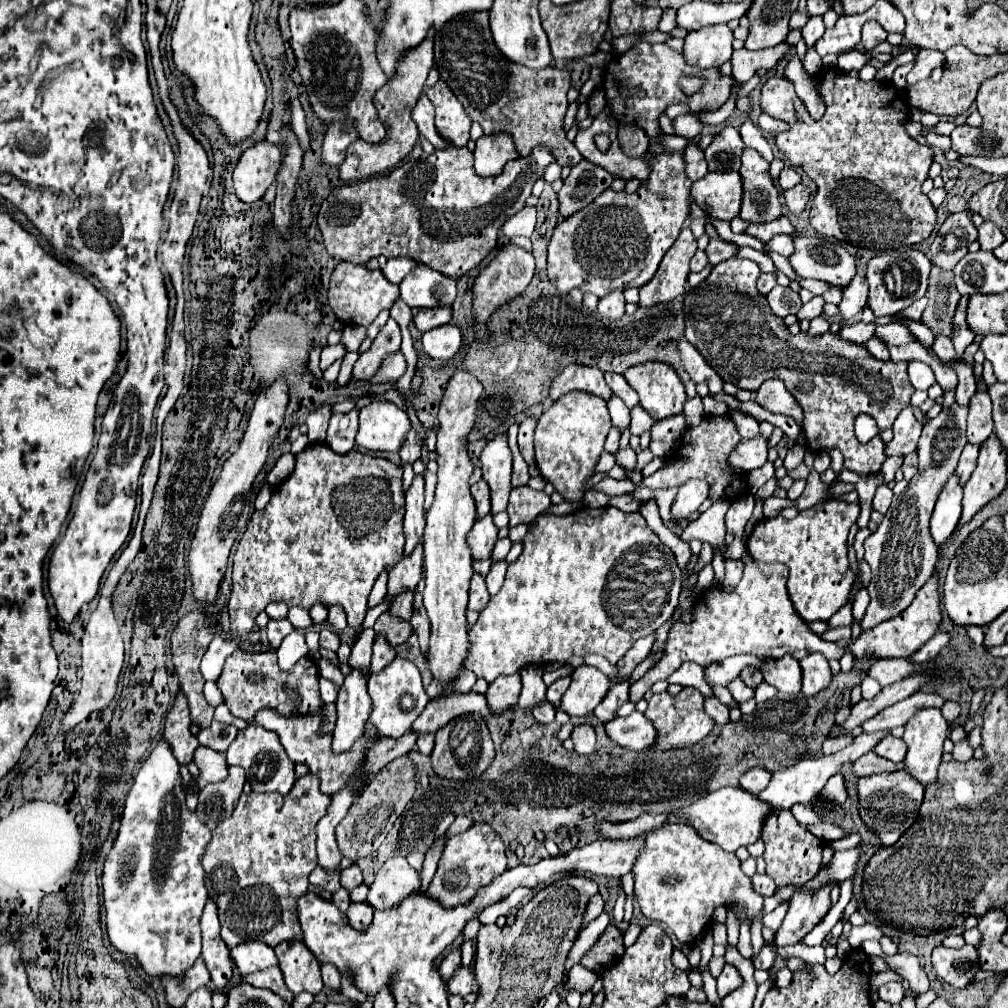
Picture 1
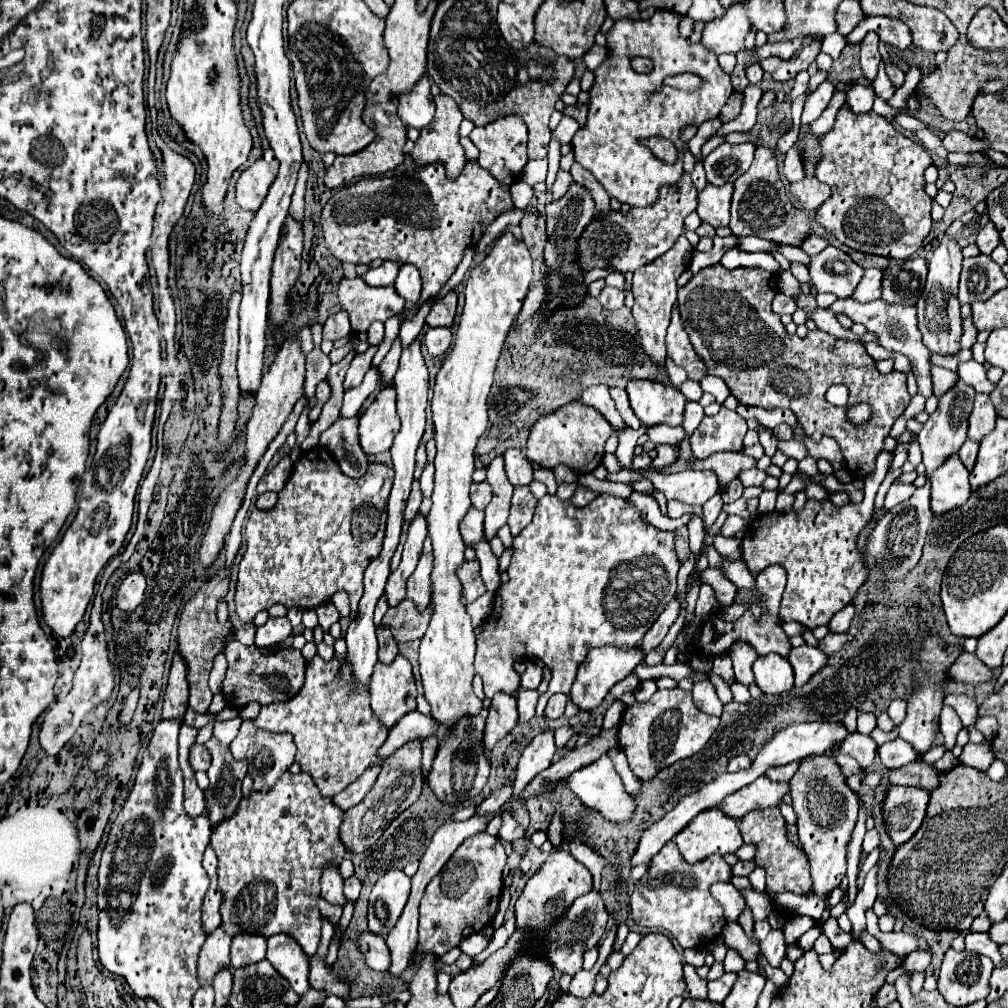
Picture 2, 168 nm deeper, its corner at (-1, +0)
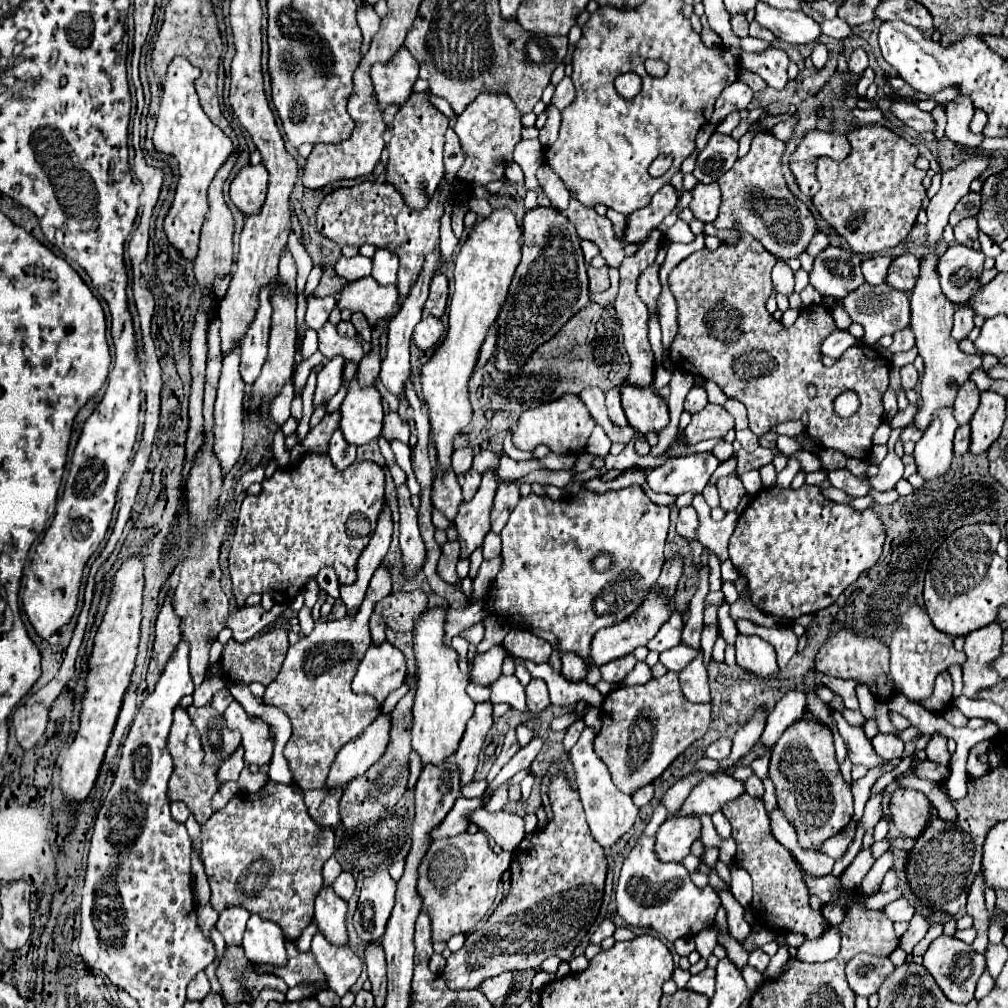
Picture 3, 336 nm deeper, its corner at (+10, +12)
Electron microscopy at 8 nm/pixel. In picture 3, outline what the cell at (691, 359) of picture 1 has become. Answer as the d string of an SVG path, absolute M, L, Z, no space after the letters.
M652 264L638 278L638 296L646 302L650 314L656 320L660 320L660 314L658 314L658 298L660 298L660 292L662 292L662 284L658 280L658 270L660 270L660 266L658 264Z

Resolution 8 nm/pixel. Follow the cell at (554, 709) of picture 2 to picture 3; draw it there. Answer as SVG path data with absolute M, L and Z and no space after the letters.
M532 680L532 682L526 686L526 704L528 704L528 710L530 710L532 714L542 712L542 710L550 704L548 686L546 686L544 680Z

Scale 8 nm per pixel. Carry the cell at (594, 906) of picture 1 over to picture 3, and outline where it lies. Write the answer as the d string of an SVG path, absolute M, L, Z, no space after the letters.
M562 772L554 776L548 794L554 818L548 820L546 828L526 834L518 852L512 852L512 888L508 898L480 930L466 936L458 952L448 956L442 978L450 990L478 988L486 978L502 972L538 970L548 956L568 960L596 922L606 878L604 848L594 840L578 792L568 786Z

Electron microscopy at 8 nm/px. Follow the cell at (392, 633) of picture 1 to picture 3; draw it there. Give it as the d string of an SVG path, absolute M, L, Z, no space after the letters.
M420 588L412 592L392 592L376 604L376 614L380 614L394 632L410 632L414 616L424 612L426 606L428 598Z

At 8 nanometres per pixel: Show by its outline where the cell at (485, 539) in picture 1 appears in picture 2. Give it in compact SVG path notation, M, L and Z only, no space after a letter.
M469 508L469 512L463 516L459 532L461 532L465 544L485 540L485 536L483 536L483 516L485 514L481 510L477 510L477 508Z

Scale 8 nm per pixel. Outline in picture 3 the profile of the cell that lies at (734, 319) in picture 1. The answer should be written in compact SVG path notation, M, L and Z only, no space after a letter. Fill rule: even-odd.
M742 232L742 240L734 246L722 244L716 252L704 248L682 260L668 276L668 286L678 306L678 334L670 346L670 360L678 370L704 376L706 380L716 382L728 398L740 400L748 408L750 430L754 434L762 436L770 430L770 426L786 420L798 420L800 414L808 412L810 424L806 426L806 432L814 440L818 440L824 448L844 452L846 458L866 460L872 448L872 434L882 424L884 416L882 396L888 388L888 360L878 356L874 348L850 346L834 366L826 368L822 364L820 346L826 336L838 330L834 318L822 304L806 306L802 308L800 318L794 326L782 328L782 324L776 322L766 310L766 300L773 292L771 271L774 264L776 256L766 252L766 248L762 248L762 244L758 244L758 240L754 240L746 232ZM808 384L814 384L818 388L812 400L810 396L806 396ZM844 390L854 390L862 402L858 412L850 418L838 418L832 410L832 400Z

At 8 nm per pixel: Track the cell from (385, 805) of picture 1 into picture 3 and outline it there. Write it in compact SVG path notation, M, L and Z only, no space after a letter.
M410 682L410 692L392 710L392 732L384 756L372 764L362 776L354 778L342 798L340 798L340 820L344 828L354 828L360 822L378 818L386 808L392 808L408 786L408 754L410 754L410 724L412 724L412 704L414 704L414 682Z

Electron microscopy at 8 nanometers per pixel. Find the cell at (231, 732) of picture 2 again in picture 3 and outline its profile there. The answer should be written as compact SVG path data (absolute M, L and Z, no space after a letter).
M222 688L222 690L218 690L218 692L214 694L214 698L212 698L212 706L216 708L218 714L224 714L224 710L230 706L232 700L234 700L234 696L230 694L230 690L228 690L228 688Z

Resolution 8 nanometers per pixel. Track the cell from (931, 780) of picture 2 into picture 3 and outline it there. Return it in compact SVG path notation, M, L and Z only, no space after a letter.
M922 760L914 766L914 772L918 778L924 778L924 780L930 780L930 782L938 782L942 780L944 776L948 776L948 766L942 766L942 764L936 764L932 760Z

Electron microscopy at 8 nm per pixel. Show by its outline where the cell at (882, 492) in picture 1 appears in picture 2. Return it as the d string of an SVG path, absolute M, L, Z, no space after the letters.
M895 482L895 486L891 486L887 496L885 496L885 508L893 508L899 502L909 500L913 496L913 492L915 492L913 484L899 484L899 482Z

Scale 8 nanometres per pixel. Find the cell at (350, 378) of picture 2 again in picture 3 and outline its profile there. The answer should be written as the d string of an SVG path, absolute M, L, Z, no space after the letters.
M334 356L324 368L322 372L318 374L318 386L316 386L316 392L314 392L314 406L330 400L340 384L342 384L342 370L344 370L344 358L342 356Z

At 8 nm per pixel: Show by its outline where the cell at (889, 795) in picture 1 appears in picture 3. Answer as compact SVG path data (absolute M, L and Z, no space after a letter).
M896 788L888 802L888 808L890 820L902 836L920 836L922 824L926 824L930 814L930 802L922 792L910 788Z

